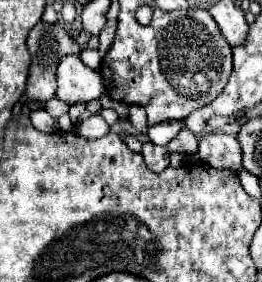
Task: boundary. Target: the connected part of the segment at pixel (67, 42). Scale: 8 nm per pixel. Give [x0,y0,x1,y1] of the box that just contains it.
[27,22,81,102]

